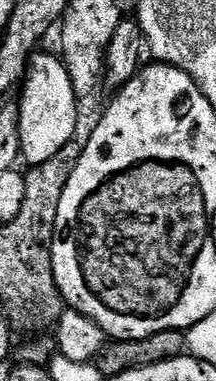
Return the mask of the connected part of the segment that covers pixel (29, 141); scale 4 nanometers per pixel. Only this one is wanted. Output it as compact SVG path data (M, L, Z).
M35 54L30 58L30 67L26 70L21 85L22 104L17 105L20 142L23 161L33 166L48 162L56 150L60 150L70 140L75 139L78 128L78 104L80 98L74 93L70 69L57 55L42 56Z

